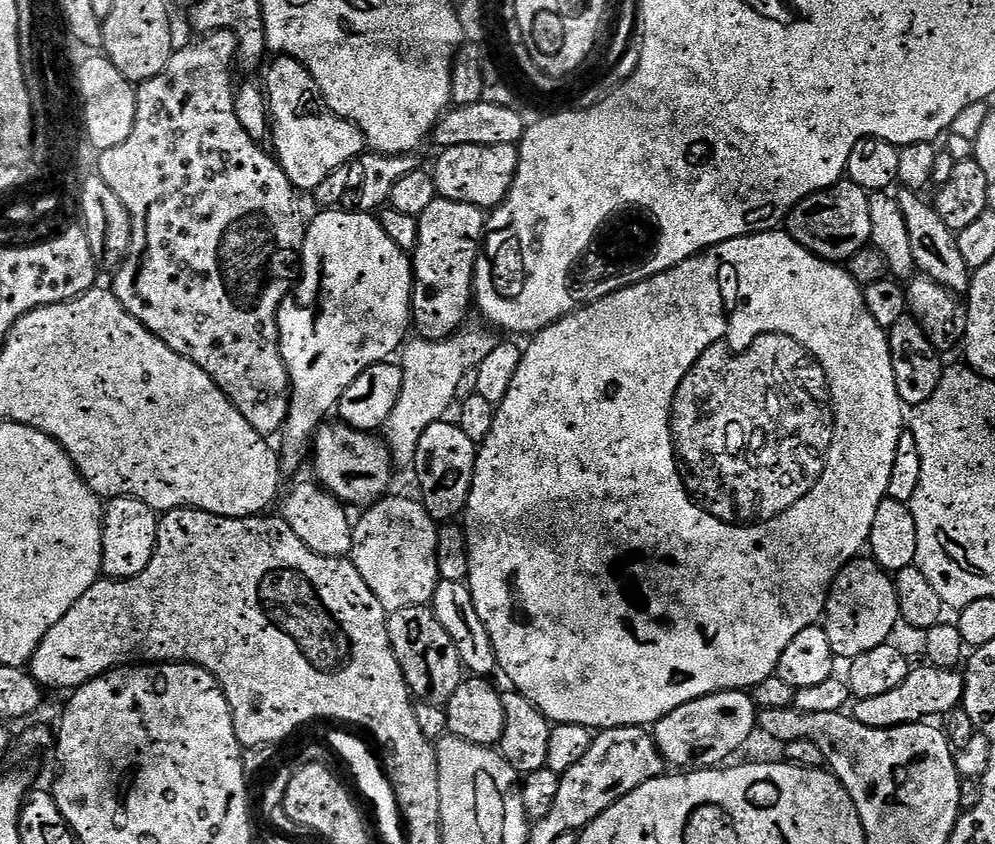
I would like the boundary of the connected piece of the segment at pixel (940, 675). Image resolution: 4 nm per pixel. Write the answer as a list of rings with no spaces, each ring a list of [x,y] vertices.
[[[913,667],[906,682],[887,694],[878,694],[874,698],[862,698],[851,705],[850,715],[862,726],[871,728],[897,728],[903,724],[918,724],[927,721],[928,716],[944,716],[961,707],[964,699],[964,678],[959,671],[951,668]]]

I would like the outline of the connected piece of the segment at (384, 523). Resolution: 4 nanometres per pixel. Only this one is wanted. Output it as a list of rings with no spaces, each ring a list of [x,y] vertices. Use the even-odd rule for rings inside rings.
[[[385,495],[367,509],[368,512],[359,521],[355,521],[352,529],[352,551],[350,559],[352,565],[362,574],[362,582],[370,586],[374,598],[382,602],[384,611],[406,610],[406,606],[427,605],[431,601],[434,590],[440,585],[440,571],[438,570],[438,531],[437,521],[424,509],[419,499],[411,500],[408,496]]]

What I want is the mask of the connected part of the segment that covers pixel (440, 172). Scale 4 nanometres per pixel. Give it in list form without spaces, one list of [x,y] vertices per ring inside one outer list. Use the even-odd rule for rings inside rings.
[[[515,144],[506,146],[454,146],[445,148],[436,160],[434,175],[437,193],[443,199],[466,202],[485,210],[495,210],[504,203],[516,178],[520,150]]]

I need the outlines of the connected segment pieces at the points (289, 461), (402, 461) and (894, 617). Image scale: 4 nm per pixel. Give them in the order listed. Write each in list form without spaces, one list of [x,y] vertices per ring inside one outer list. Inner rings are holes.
[[[320,210],[317,213],[317,216],[313,220],[311,217],[310,223],[307,225],[304,233],[302,271],[299,273],[298,283],[288,293],[287,298],[284,299],[282,306],[278,310],[280,349],[282,350],[282,358],[286,362],[288,380],[292,383],[290,410],[282,429],[282,435],[279,437],[279,440],[281,439],[280,444],[278,443],[279,460],[285,473],[298,471],[303,466],[304,459],[307,456],[309,459],[310,453],[314,448],[314,437],[318,429],[331,417],[328,416],[331,412],[333,415],[334,409],[339,405],[342,394],[350,386],[350,382],[354,382],[354,378],[358,378],[370,366],[387,361],[391,357],[388,355],[392,351],[395,353],[405,343],[406,337],[409,335],[407,332],[410,332],[410,325],[412,324],[412,282],[414,277],[409,253],[400,249],[395,244],[394,239],[386,234],[386,230],[380,224],[379,219],[367,211]]]
[[[487,327],[470,328],[457,332],[447,340],[412,338],[403,345],[399,353],[401,356],[398,356],[402,370],[402,394],[398,394],[398,402],[382,429],[382,439],[388,445],[388,451],[392,453],[392,463],[397,469],[411,469],[415,465],[422,434],[426,434],[432,424],[445,419],[449,415],[448,407],[457,403],[455,395],[461,377],[476,370],[502,343],[501,337],[496,337],[499,335]]]
[[[857,558],[851,564],[845,564],[828,593],[828,605],[824,607],[822,617],[826,638],[830,638],[836,657],[851,662],[854,657],[866,654],[866,650],[889,643],[891,636],[888,635],[895,630],[899,620],[900,607],[893,577],[871,558]]]

